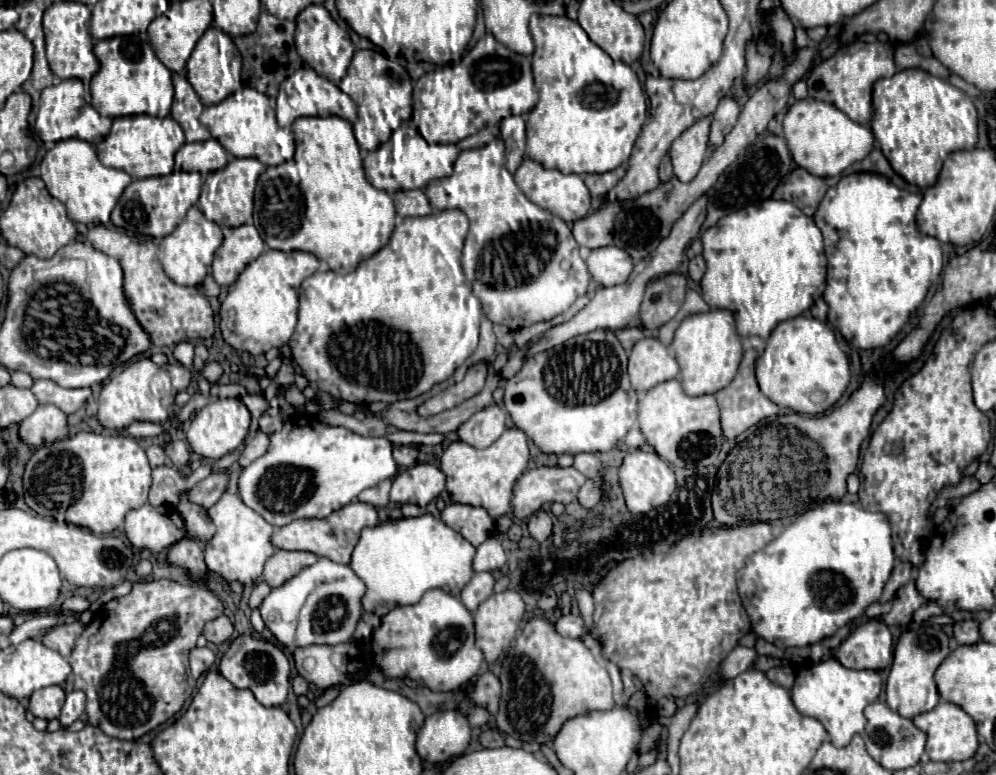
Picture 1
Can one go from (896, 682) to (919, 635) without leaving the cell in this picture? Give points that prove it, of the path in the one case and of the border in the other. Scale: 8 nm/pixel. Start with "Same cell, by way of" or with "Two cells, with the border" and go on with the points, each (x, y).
Same cell, by way of (903, 670)

